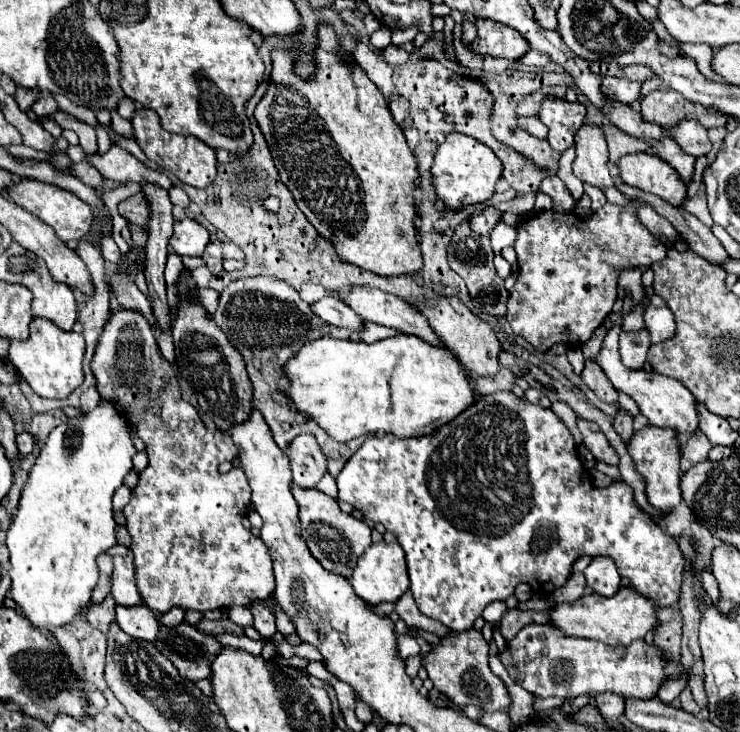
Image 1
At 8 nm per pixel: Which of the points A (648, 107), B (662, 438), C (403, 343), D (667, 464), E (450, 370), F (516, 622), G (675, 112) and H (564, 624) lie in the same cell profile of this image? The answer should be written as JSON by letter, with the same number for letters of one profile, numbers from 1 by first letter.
{"A":1,"B":2,"C":3,"D":2,"E":3,"F":4,"G":1,"H":5}

